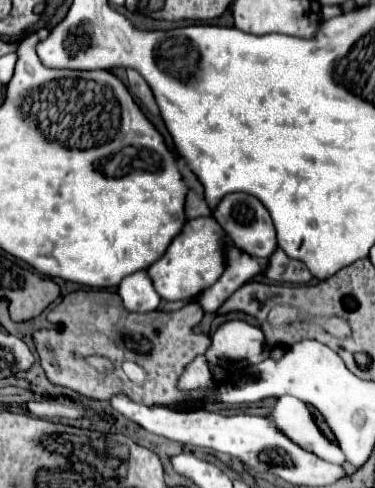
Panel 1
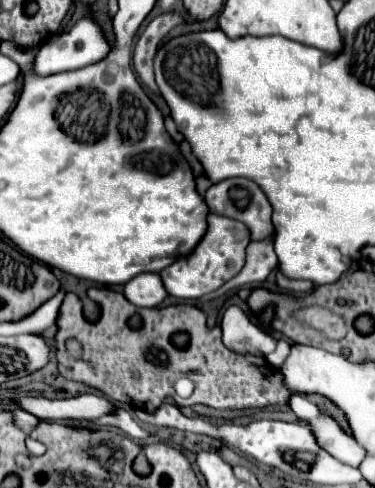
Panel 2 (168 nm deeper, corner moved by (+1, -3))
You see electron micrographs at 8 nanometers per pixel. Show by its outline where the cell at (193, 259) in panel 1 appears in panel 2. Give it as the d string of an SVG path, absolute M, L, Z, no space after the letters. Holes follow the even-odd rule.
M210 213L208 231L198 243L198 247L192 251L192 255L178 259L176 263L172 263L160 273L168 295L178 297L178 299L200 299L220 289L228 279L232 279L244 267L248 243L250 243L250 231L242 221Z

